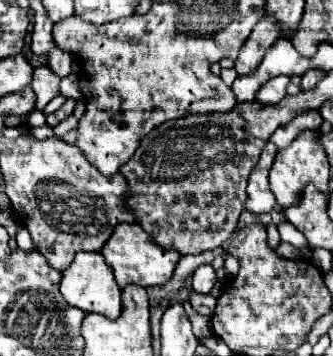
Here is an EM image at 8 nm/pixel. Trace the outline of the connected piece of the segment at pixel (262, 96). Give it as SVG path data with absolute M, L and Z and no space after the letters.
M289 76L273 78L271 82L267 82L267 86L263 86L263 90L259 90L257 102L261 102L261 104L275 104L275 102L279 102L287 94L285 90L287 90L289 82L291 82Z

